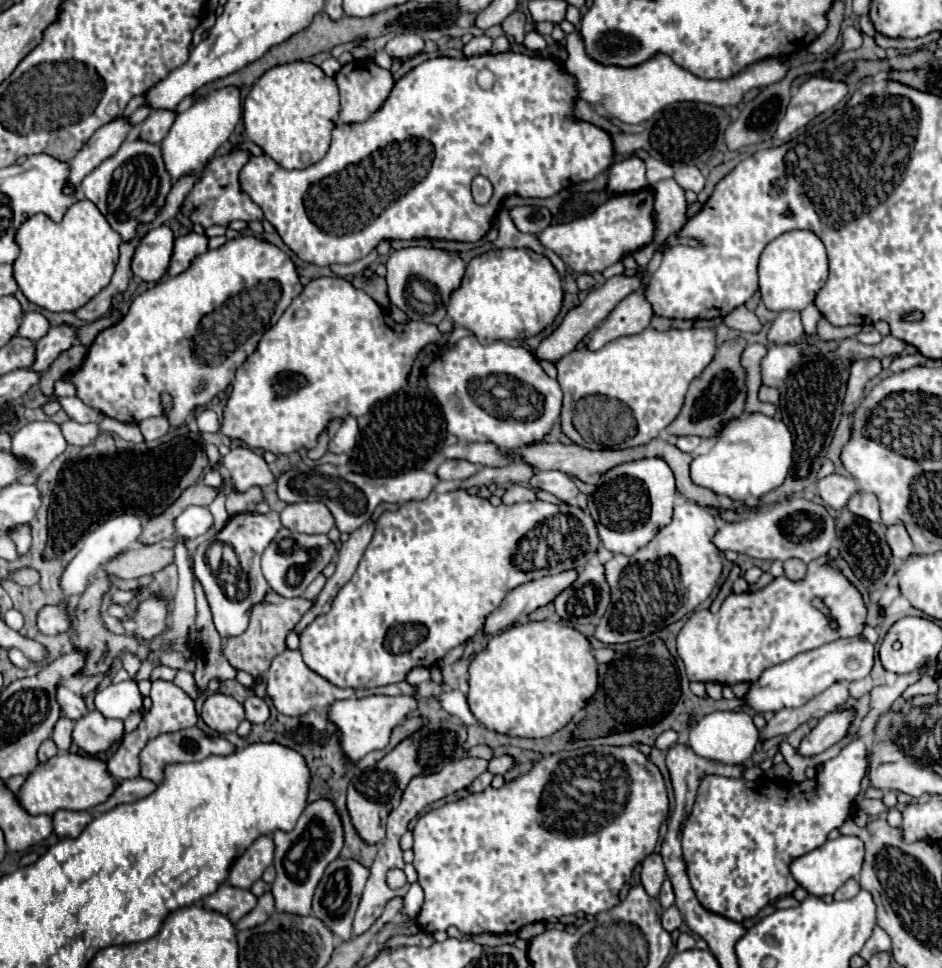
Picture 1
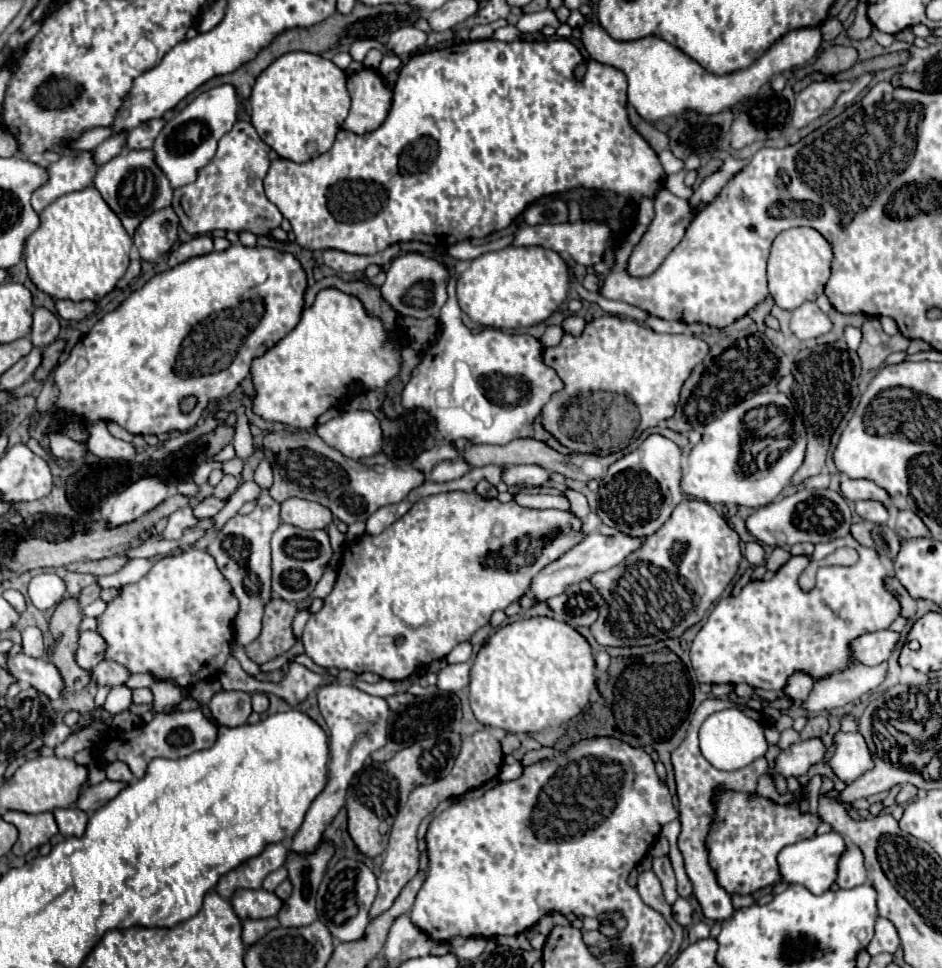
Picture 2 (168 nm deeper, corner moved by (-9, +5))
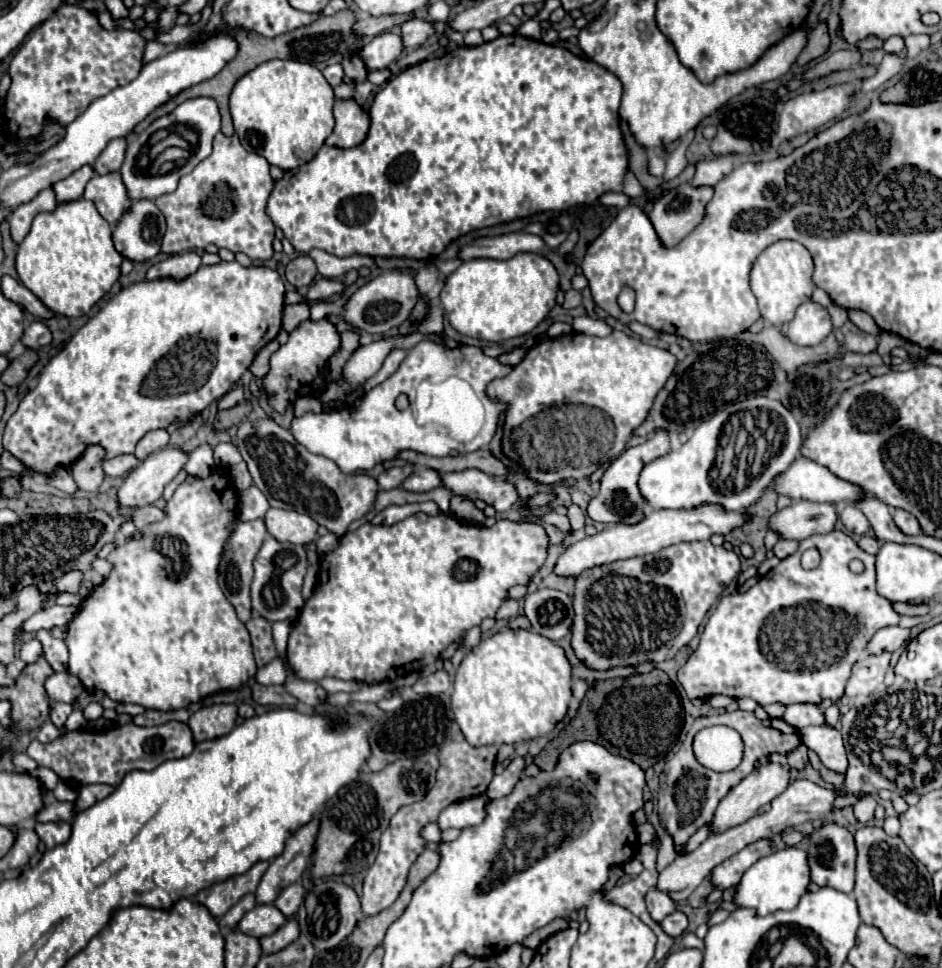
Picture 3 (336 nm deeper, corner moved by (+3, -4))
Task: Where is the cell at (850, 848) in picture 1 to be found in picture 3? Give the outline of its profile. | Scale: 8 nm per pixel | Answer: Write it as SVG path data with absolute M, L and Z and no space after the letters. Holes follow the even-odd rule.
M788 846L778 850L762 860L758 860L746 874L744 880L736 888L736 904L742 908L756 908L760 916L766 916L776 910L792 910L798 906L800 898L808 892L810 884L810 866L808 852L802 848Z

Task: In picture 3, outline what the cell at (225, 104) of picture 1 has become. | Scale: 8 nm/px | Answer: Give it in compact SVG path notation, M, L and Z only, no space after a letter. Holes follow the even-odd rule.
M192 98L180 104L168 116L158 118L152 126L130 140L124 164L120 168L122 180L136 196L136 200L156 200L162 194L176 190L180 176L192 172L192 168L212 152L212 140L220 132L220 112L212 98Z

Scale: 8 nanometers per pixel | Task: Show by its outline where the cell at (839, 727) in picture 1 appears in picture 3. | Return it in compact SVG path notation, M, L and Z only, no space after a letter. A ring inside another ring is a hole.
M762 764L758 766L752 774L748 774L736 788L732 788L732 792L728 792L728 796L720 802L720 806L714 812L714 820L712 820L712 832L724 832L736 824L742 824L744 820L752 818L756 814L756 810L764 804L770 804L776 796L780 796L790 784L790 768L784 764Z

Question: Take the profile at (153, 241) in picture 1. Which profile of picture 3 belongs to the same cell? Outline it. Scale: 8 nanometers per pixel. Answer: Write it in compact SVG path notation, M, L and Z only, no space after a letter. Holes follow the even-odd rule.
M138 200L132 204L132 212L124 214L120 224L114 228L114 246L124 258L146 262L160 252L160 234L164 232L164 214L156 204L150 200Z

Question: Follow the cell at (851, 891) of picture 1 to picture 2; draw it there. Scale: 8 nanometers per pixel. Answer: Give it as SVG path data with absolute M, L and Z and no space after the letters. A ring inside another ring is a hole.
M850 843L844 851L844 855L840 855L836 873L838 873L836 883L842 889L852 889L852 887L858 887L858 885L866 883L864 857L862 857L862 851L856 845Z

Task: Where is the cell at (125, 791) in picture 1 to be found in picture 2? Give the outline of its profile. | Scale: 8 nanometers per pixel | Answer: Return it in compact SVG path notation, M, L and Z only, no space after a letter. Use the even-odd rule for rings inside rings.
M106 779L102 783L92 785L86 791L82 791L82 795L78 797L74 807L92 815L96 809L100 809L104 803L108 803L108 799L114 799L120 793L120 789L124 789L124 787L126 787L126 783L112 783Z

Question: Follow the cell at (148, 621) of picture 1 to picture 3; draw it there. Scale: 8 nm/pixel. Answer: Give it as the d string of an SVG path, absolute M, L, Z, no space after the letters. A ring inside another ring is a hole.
M214 470L208 478L188 476L176 488L164 512L166 518L148 526L142 532L142 538L132 540L108 556L108 560L114 562L114 570L82 602L76 618L68 626L66 642L70 650L68 672L78 676L88 690L104 690L118 702L134 702L156 710L174 710L186 708L190 702L198 702L210 692L242 686L256 674L256 664L248 630L236 618L232 604L226 600L216 580L216 564L220 562L220 552L224 550L224 540L228 540L230 532L228 524L236 520L236 492L228 474ZM156 540L172 540L174 550L170 554L158 552L154 546Z

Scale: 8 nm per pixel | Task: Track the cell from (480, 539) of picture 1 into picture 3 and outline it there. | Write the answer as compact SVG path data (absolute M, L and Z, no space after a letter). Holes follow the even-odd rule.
M416 512L408 516L406 520L394 524L394 526L372 526L364 524L354 532L346 532L338 548L320 560L320 572L318 572L318 586L312 594L312 598L304 604L300 616L296 618L290 638L288 638L288 664L292 666L292 672L310 682L320 682L324 676L340 678L340 680L356 680L356 682L392 682L396 676L404 676L410 672L420 672L424 666L434 664L436 658L460 638L466 630L472 626L480 626L484 618L492 618L500 604L508 598L508 590L516 584L526 584L528 578L544 564L548 556L548 534L540 524L530 524L530 522L514 522L514 520L498 520L494 526L474 526L474 524L464 524L456 520L454 514L436 514L430 516L426 512Z

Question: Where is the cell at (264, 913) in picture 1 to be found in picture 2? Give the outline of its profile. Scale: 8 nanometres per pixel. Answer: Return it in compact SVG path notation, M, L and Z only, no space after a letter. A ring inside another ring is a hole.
M268 917L268 919L246 919L242 923L242 941L246 947L250 947L252 943L256 943L256 939L262 939L268 931L278 927L278 919L276 917Z

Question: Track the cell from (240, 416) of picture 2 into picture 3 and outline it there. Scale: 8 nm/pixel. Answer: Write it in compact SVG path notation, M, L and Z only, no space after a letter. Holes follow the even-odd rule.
M236 386L236 388L232 388L220 402L217 402L217 407L220 410L230 410L230 408L234 408L234 406L238 406L238 402L244 398L244 392L242 392L242 388L240 386Z

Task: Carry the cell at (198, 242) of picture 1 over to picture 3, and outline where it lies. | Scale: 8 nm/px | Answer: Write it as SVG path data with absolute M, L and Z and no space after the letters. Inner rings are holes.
M182 252L182 254L176 254L176 256L168 256L166 260L154 264L146 278L148 280L156 280L156 278L176 278L176 280L182 280L190 274L194 274L196 270L200 268L200 256L196 252Z

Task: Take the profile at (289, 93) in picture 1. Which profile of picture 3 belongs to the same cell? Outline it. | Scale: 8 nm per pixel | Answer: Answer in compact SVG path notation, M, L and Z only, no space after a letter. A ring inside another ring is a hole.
M268 60L260 64L244 78L240 78L230 94L230 112L242 146L248 152L264 156L270 164L282 170L298 168L316 156L316 152L322 148L324 140L330 136L334 128L332 106L334 106L334 90L326 82L324 74L318 68L296 60Z

